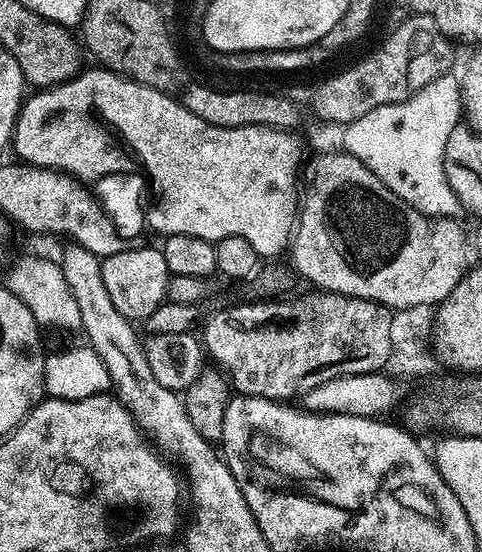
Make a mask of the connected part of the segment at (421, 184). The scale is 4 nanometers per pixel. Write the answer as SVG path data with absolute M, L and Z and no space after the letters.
M447 73L438 76L436 80L430 81L420 91L411 92L408 99L403 99L401 103L387 103L378 109L370 109L370 113L366 113L366 117L358 117L353 123L347 124L343 128L344 143L343 150L348 154L358 157L358 161L362 161L362 165L366 165L366 169L370 169L370 173L374 173L374 177L378 177L378 181L382 181L382 185L386 185L386 189L390 189L402 201L406 201L414 209L418 209L424 215L433 217L456 217L461 214L462 208L458 197L454 197L454 189L450 187L450 181L446 181L446 173L444 172L444 154L446 153L446 140L449 139L450 133L454 133L456 127L462 123L462 104L460 102L460 81L455 74Z

